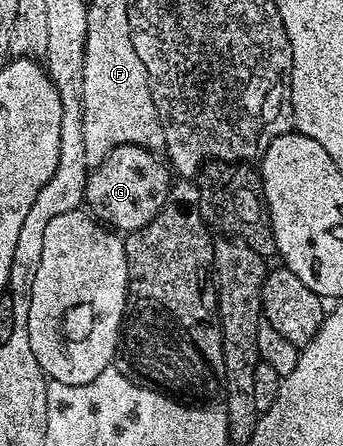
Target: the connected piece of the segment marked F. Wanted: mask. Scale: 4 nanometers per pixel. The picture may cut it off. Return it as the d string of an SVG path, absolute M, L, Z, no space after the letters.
M122 27L122 37L124 41L120 43L86 43L84 50L84 68L82 69L84 140L86 141L86 157L92 165L101 163L115 147L146 147L150 151L159 152L164 145L162 125L154 109L146 65L142 65L138 53L134 53L134 41L130 37L130 31L124 31L124 27Z

